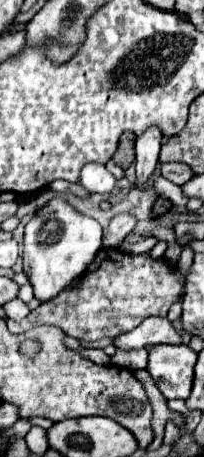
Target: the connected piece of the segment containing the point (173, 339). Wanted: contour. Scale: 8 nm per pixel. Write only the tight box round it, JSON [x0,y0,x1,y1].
[114,317,180,349]

